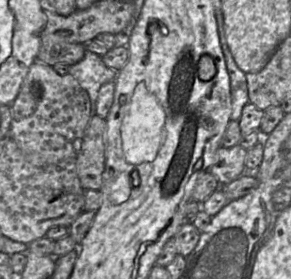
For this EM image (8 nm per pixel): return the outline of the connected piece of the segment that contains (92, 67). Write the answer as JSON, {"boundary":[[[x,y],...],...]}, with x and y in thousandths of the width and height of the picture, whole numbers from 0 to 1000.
{"boundary":[[[296,179],[289,204],[237,240],[234,265],[251,272],[302,333],[316,405],[323,405],[340,319],[368,294],[392,294],[402,254],[364,237],[344,197]]]}

